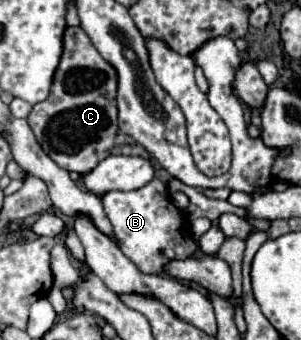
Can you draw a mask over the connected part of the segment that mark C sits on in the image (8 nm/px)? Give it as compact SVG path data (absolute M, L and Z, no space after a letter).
M67 26L63 54L47 100L33 106L27 122L45 154L65 170L85 174L111 154L117 136L117 70L97 52L81 26Z

